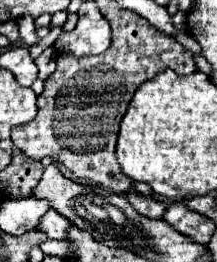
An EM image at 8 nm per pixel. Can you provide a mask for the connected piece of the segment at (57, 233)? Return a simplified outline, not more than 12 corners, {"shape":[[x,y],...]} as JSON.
{"shape":[[48,210],[38,232],[44,232],[52,240],[66,238],[66,218],[56,210]]}

